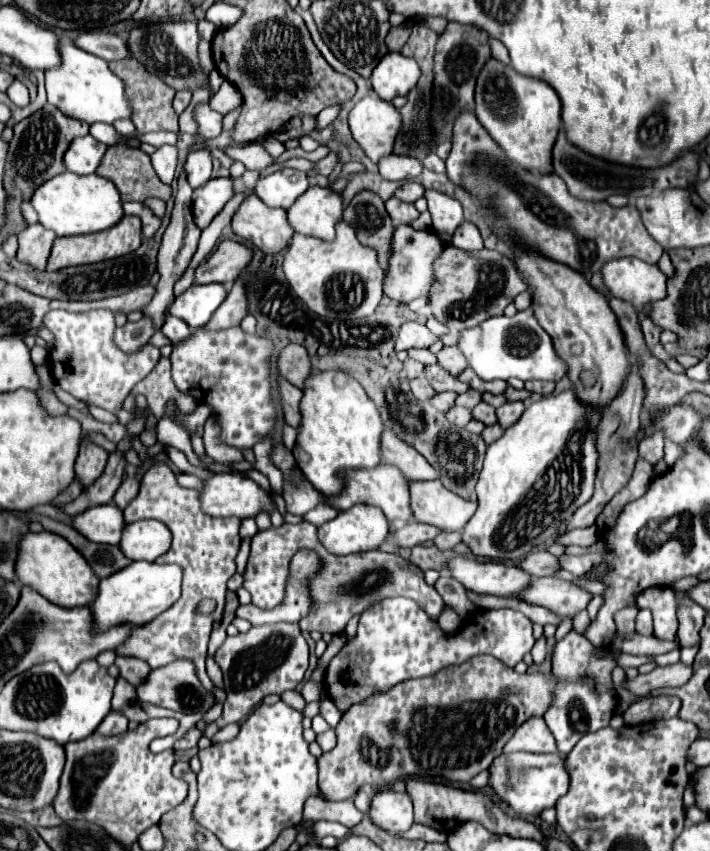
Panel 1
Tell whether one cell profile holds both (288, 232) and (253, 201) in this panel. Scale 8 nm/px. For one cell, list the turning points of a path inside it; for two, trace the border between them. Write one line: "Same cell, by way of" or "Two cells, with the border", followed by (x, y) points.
Same cell, by way of (271, 218)

